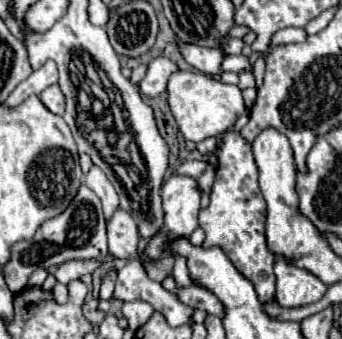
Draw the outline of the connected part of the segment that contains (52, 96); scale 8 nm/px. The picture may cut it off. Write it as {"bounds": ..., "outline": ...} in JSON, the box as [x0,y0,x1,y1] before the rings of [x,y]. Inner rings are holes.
{"bounds":[40,85,66,115],"outline":[[[52,85],[52,87],[44,89],[44,91],[40,93],[40,99],[42,99],[42,103],[44,103],[52,113],[56,113],[56,115],[62,115],[62,113],[64,113],[66,99],[64,99],[64,93],[60,91],[58,85]]]}

